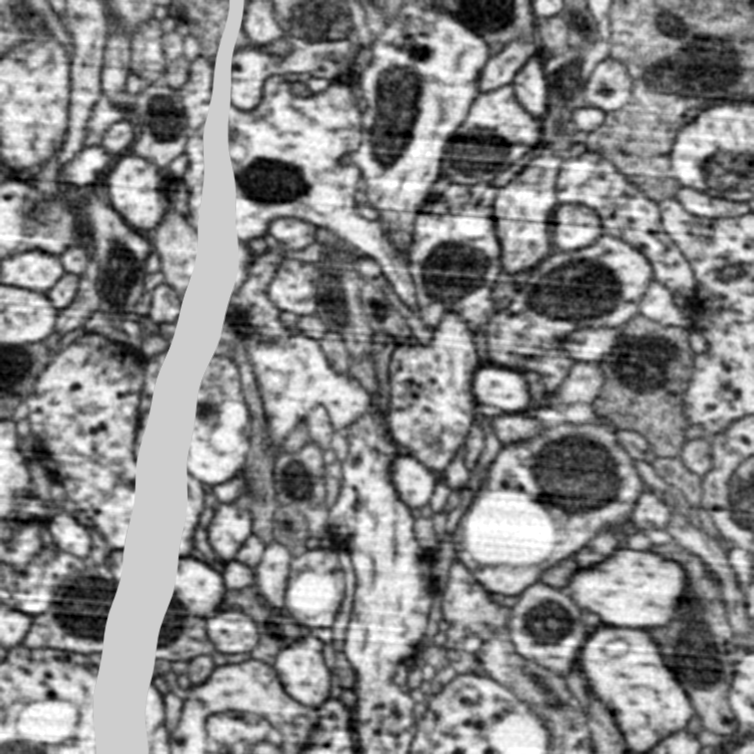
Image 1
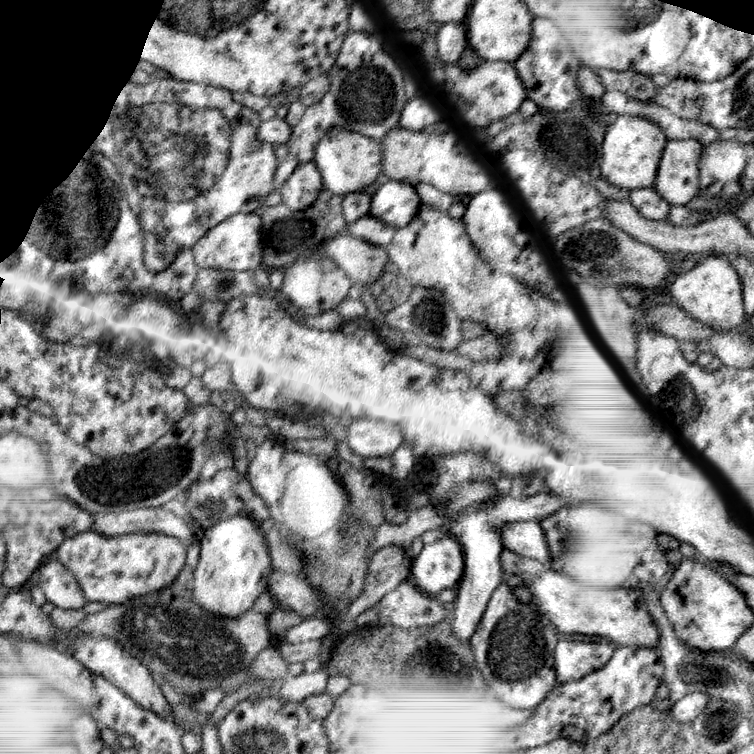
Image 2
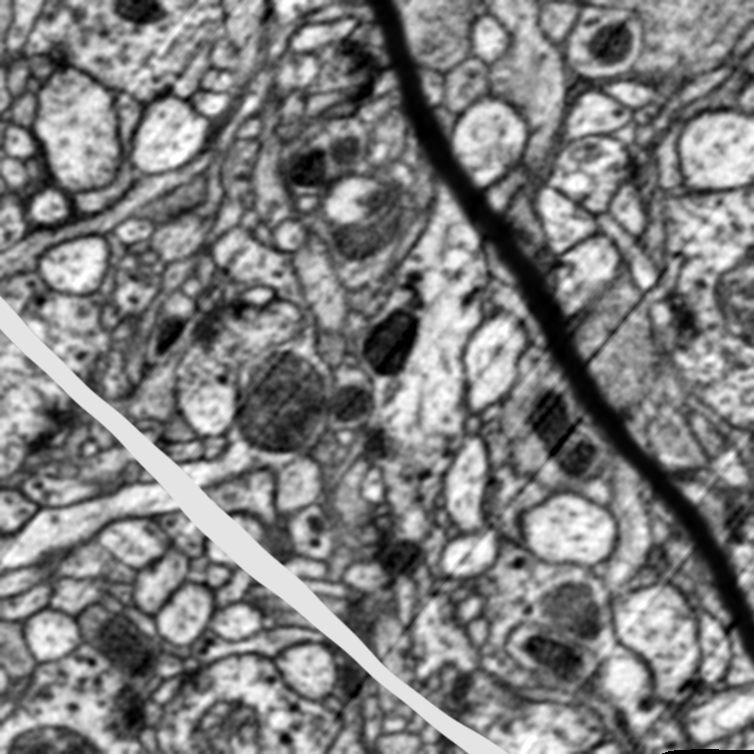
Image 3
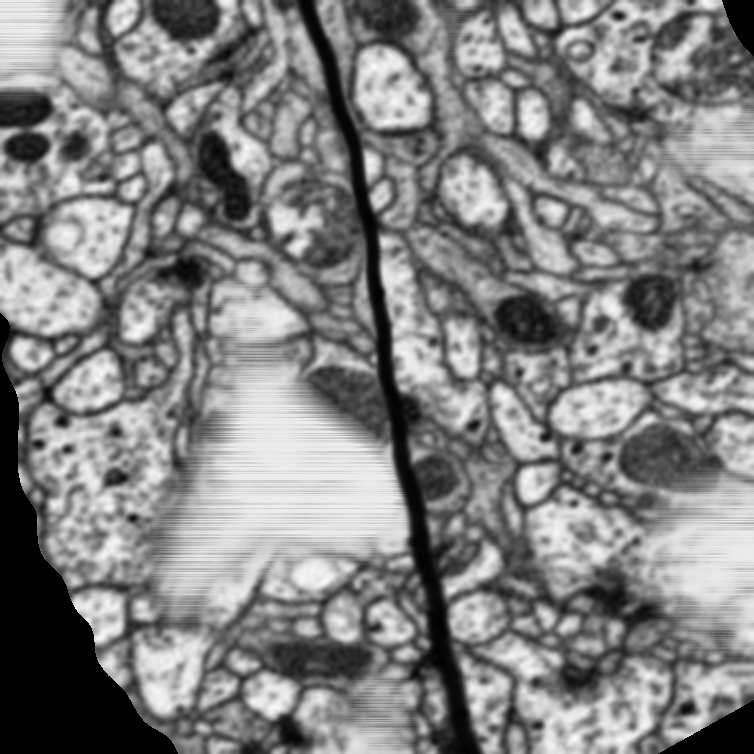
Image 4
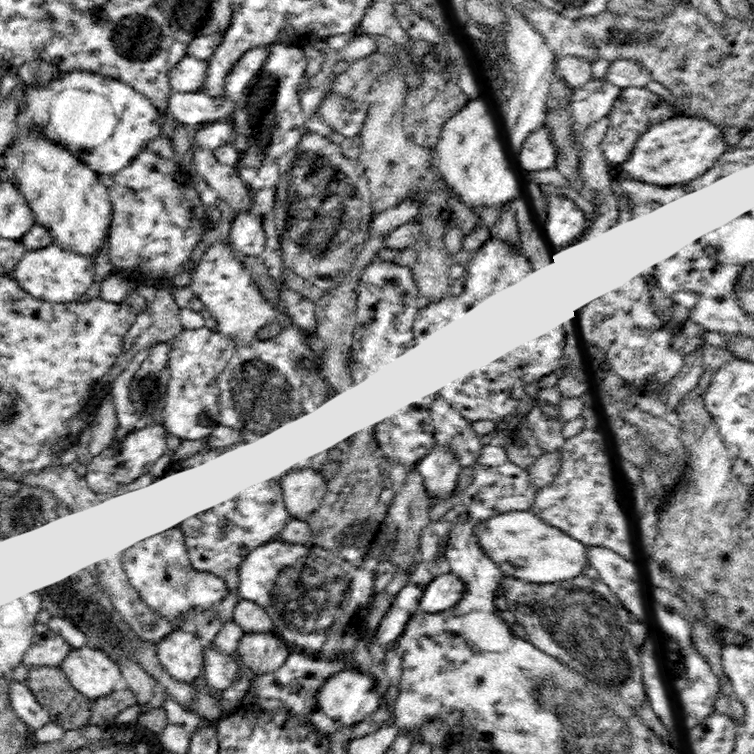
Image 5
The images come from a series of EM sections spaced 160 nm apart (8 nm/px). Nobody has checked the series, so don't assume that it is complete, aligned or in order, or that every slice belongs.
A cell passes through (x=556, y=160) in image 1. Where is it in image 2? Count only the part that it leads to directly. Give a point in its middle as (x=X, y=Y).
(x=576, y=609)

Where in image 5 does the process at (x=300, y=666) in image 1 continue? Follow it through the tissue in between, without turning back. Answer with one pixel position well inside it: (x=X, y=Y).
(x=347, y=696)

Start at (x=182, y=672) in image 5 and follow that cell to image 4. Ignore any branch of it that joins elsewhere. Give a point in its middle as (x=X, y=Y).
(x=343, y=621)

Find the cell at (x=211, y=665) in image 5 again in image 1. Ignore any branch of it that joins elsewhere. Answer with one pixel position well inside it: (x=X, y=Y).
(x=200, y=589)

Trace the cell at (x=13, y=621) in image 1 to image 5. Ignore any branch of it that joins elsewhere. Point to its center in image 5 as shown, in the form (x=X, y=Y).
(x=93, y=673)

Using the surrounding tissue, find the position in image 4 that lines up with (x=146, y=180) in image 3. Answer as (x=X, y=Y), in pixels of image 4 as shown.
(x=105, y=286)

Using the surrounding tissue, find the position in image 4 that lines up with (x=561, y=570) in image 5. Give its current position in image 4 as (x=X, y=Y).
(x=618, y=417)

